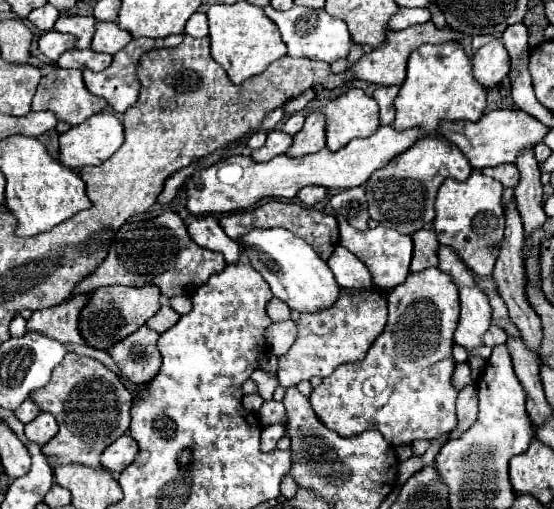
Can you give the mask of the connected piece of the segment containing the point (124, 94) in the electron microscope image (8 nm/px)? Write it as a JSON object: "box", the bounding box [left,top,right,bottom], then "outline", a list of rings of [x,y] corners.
{"box":[83,34,181,114],"outline":[[[181,34],[179,36],[167,36],[163,40],[153,40],[153,38],[135,38],[131,40],[123,50],[119,50],[115,56],[113,56],[113,64],[109,68],[105,68],[103,72],[91,72],[91,70],[83,70],[83,82],[87,86],[87,90],[91,94],[97,94],[101,98],[105,98],[109,102],[109,106],[123,114],[129,106],[133,106],[137,102],[137,94],[139,94],[139,80],[135,76],[135,70],[139,66],[139,58],[141,54],[149,52],[151,48],[165,48],[165,46],[177,46],[181,42]]]}

